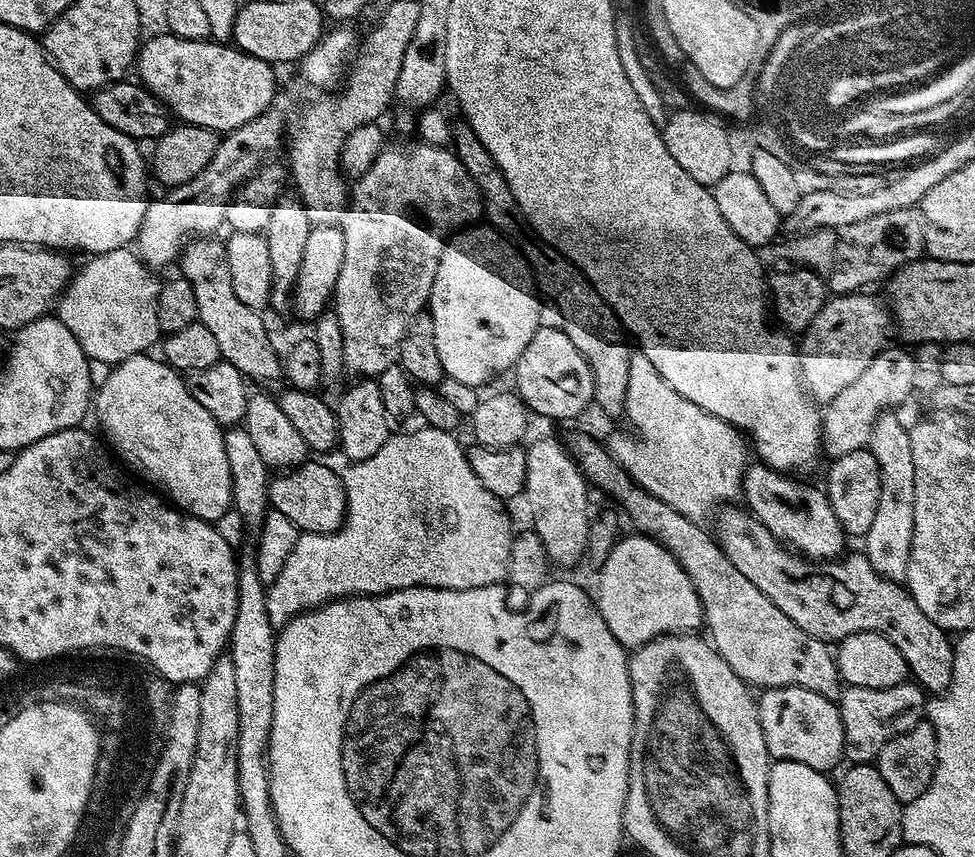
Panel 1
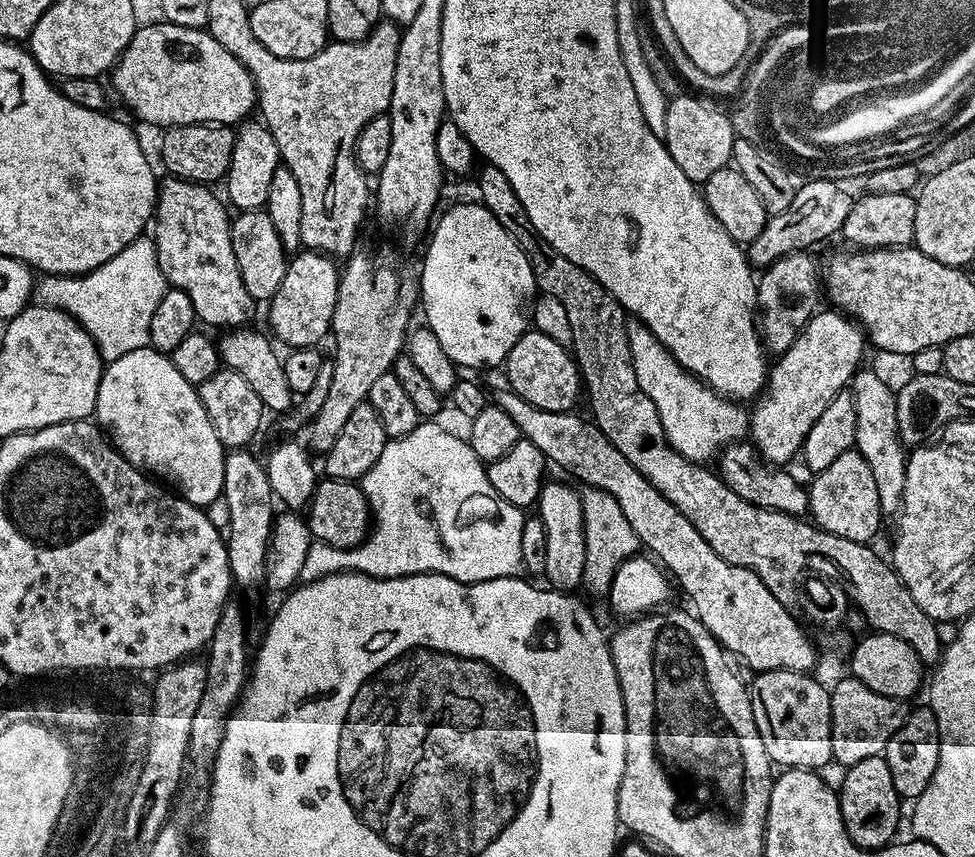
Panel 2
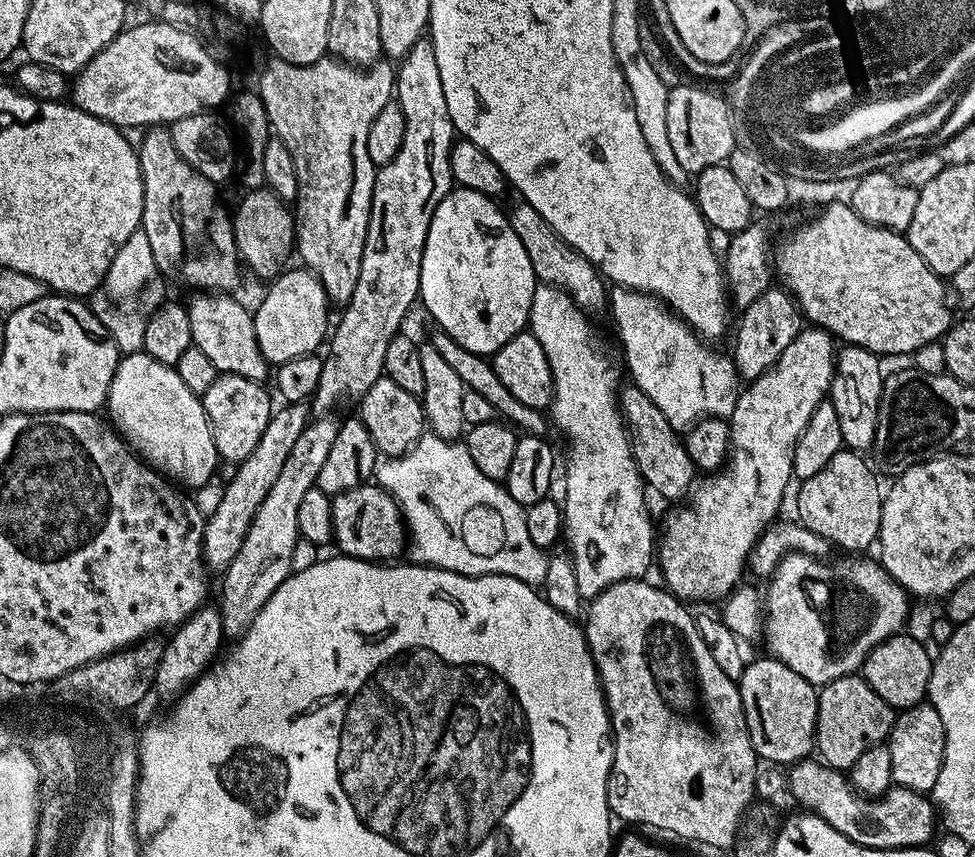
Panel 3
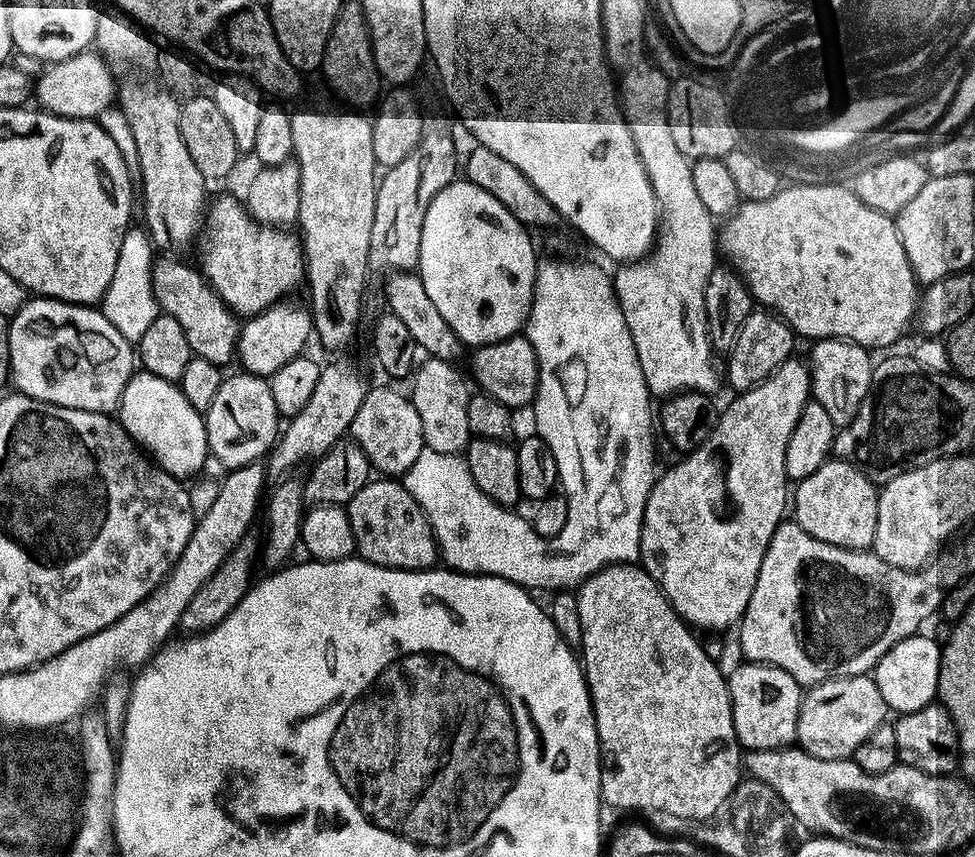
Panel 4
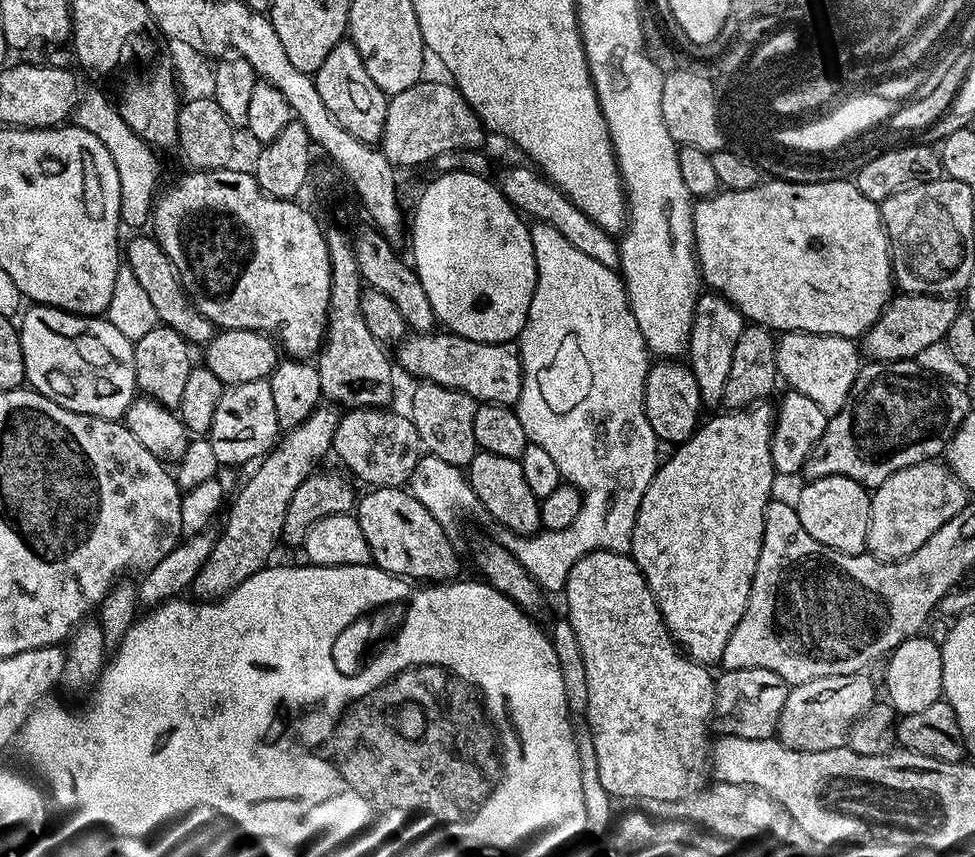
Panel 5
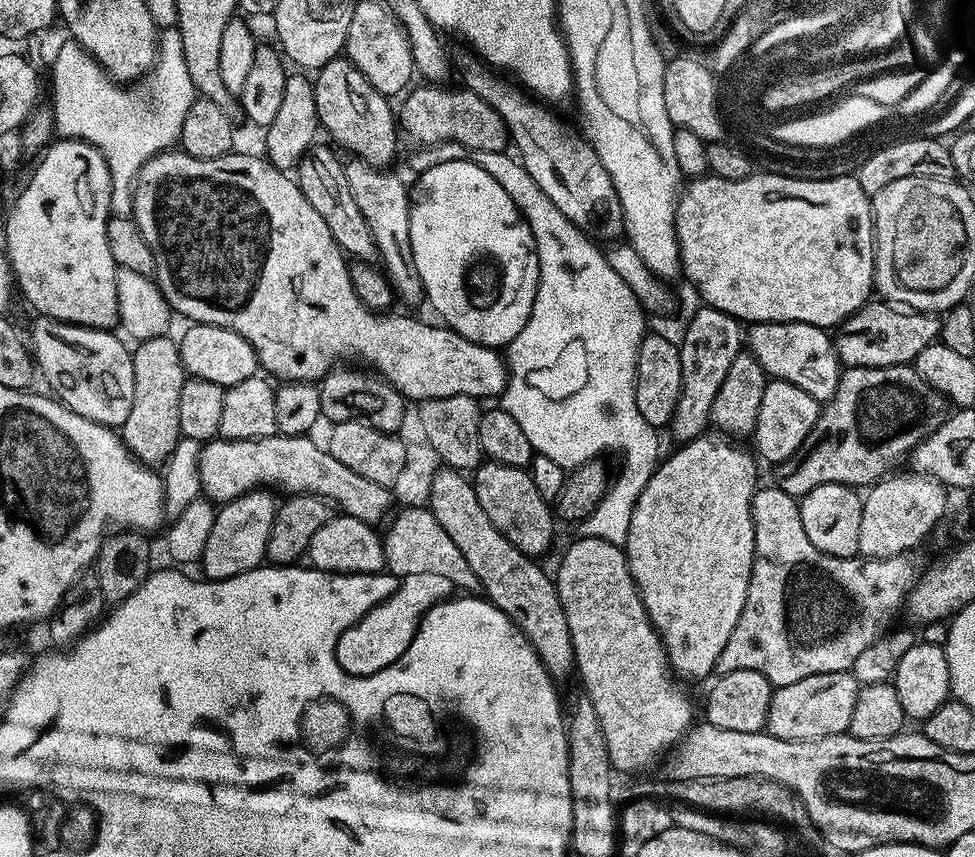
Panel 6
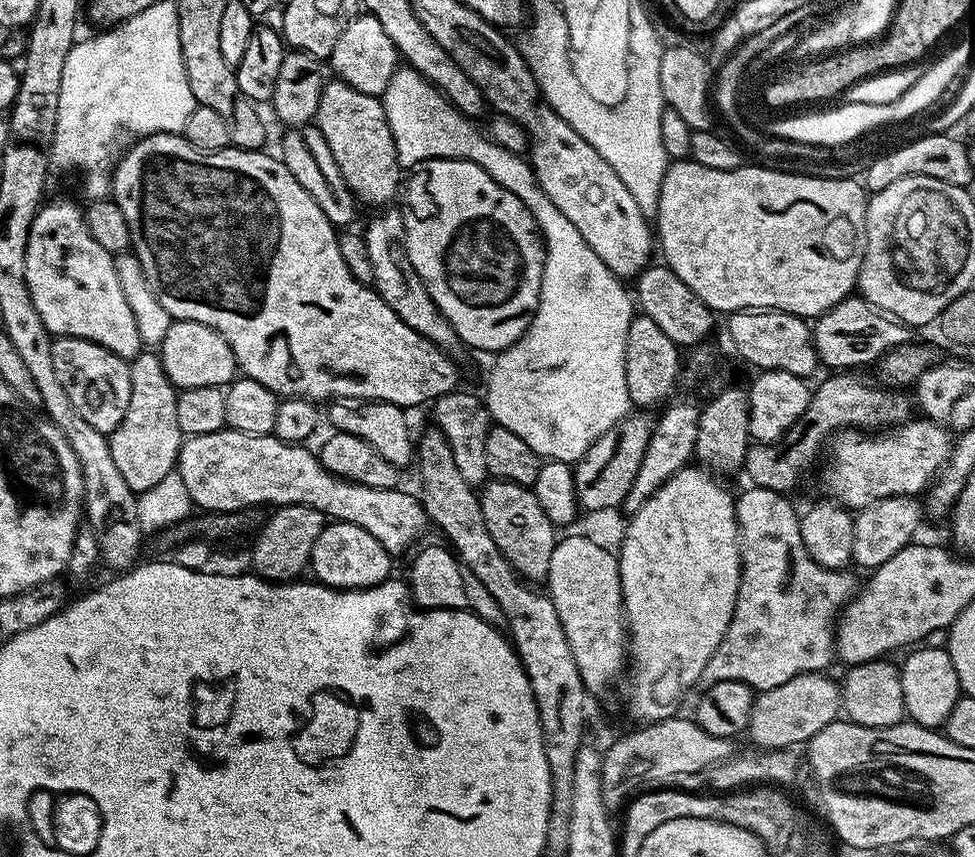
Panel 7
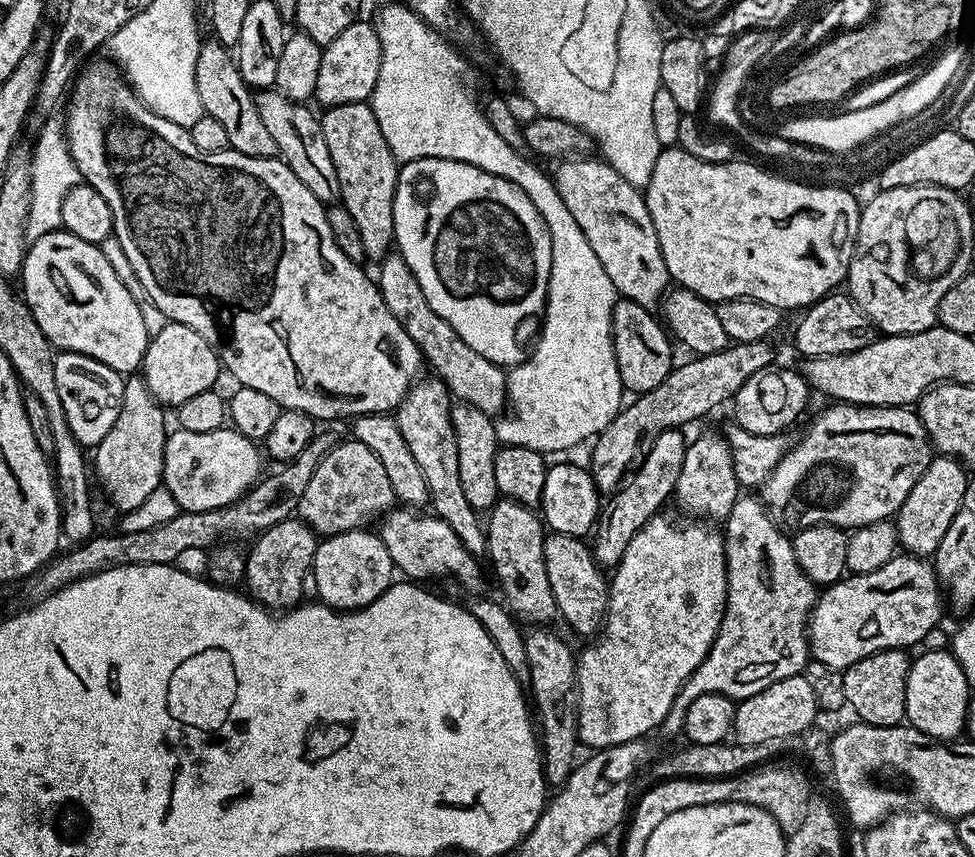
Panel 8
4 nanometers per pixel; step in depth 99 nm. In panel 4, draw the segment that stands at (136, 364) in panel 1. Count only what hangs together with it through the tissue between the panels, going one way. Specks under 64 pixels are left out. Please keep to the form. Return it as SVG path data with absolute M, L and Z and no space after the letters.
M137 371L124 387L118 405L118 419L137 445L171 476L185 478L203 473L210 454L204 418L197 408L186 402L173 381L158 378L153 372Z

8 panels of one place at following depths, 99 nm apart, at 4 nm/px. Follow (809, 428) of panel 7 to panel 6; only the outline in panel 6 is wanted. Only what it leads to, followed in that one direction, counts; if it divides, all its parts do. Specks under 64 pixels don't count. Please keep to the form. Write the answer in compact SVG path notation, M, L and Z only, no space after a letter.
M912 364L881 368L845 367L840 374L838 390L834 390L834 394L823 405L818 422L804 439L804 445L789 460L779 465L778 487L786 494L799 498L814 490L814 486L846 484L857 490L871 486L899 469L899 464L903 460L905 463L926 437L938 431L949 415L950 401L934 390L930 382L922 379Z

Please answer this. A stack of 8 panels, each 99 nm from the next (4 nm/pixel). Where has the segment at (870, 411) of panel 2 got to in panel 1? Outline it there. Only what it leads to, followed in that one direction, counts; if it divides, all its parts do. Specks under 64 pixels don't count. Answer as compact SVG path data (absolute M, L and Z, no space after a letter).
M885 414L876 419L868 448L878 458L882 491L878 493L878 510L870 530L862 537L864 557L889 578L904 578L908 574L912 535L914 534L914 454L910 451L910 434L906 424L896 414Z

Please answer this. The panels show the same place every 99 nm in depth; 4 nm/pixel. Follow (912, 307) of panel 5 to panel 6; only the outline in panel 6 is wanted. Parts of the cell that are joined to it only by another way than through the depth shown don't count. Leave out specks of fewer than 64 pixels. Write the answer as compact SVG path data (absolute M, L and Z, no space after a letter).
M888 302L863 304L852 316L847 316L834 336L836 353L841 365L849 368L881 368L912 364L926 346L940 338L941 317L931 312L913 312Z

